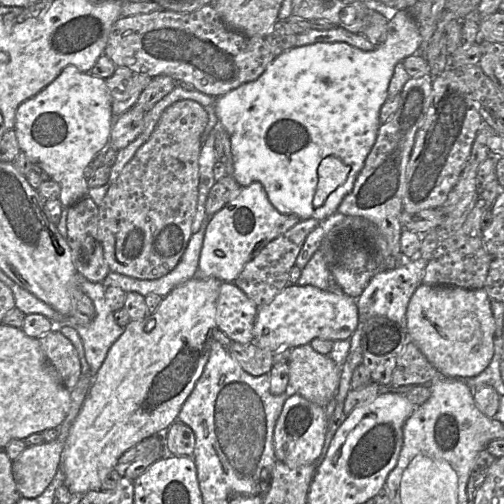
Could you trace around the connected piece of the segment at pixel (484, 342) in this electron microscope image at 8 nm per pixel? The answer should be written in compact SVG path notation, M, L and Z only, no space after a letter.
M420 284L407 309L407 332L440 376L469 379L484 371L494 355L495 320L484 288Z

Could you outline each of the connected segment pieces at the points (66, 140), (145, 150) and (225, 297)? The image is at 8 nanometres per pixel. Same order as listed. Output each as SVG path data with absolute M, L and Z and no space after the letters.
M68 65L48 86L19 105L14 130L21 151L59 184L59 200L69 208L88 195L85 168L110 144L113 122L106 80Z
M180 100L162 113L150 138L137 150L98 206L99 240L111 272L155 280L170 273L180 261L192 236L199 186L198 159L202 134L208 122L207 111L194 100Z
M222 282L217 299L218 328L231 340L251 343L258 306L234 282Z

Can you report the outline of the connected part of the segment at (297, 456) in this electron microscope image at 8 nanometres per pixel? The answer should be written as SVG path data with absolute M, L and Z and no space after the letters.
M299 394L289 396L274 427L276 460L291 468L313 464L322 452L326 429L327 416L324 407L308 401Z

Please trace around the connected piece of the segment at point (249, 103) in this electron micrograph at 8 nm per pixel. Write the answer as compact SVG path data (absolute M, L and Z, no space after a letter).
M398 10L389 21L386 40L372 51L345 42L294 47L275 57L256 80L216 98L218 121L231 140L233 178L241 187L261 183L271 204L282 214L295 215L300 220L325 220L336 213L376 141L381 125L379 112L387 99L395 65L419 52L420 44L421 35L413 15Z

